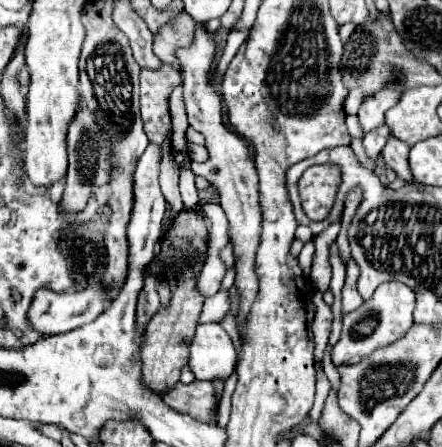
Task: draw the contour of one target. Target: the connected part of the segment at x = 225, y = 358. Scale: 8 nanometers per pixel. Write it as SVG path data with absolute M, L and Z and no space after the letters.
M217 323L197 325L193 339L187 341L187 347L187 365L197 379L227 379L233 373L237 353L229 335Z

